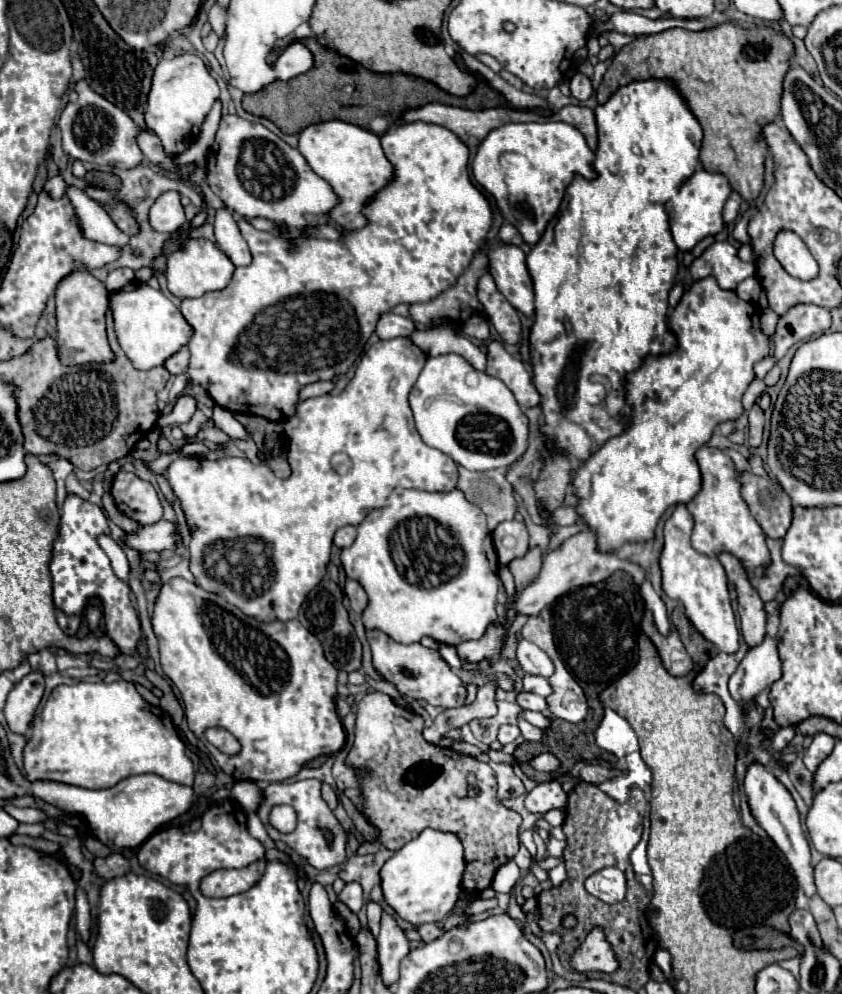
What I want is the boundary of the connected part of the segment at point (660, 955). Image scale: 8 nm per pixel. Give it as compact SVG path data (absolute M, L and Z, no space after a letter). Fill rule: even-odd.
M658 950L658 952L654 954L654 960L656 960L656 964L662 968L662 972L670 978L670 972L672 972L672 966L670 966L670 954L668 954L666 950Z

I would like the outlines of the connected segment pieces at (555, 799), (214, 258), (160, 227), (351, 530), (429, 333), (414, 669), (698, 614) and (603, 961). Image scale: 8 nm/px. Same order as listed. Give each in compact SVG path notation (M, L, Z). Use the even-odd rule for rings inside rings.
M542 782L526 794L526 810L546 814L552 808L566 808L566 792L558 782Z
M188 238L178 250L174 250L167 258L165 276L168 290L178 298L200 298L206 292L222 290L230 282L234 272L234 264L230 264L228 256L210 240L204 238Z
M176 190L164 192L150 208L148 212L148 220L150 226L156 232L176 232L184 226L186 216L184 216L184 208L180 204L180 194Z
M342 526L334 534L334 544L338 548L348 548L348 546L352 546L354 540L356 540L356 526Z
M428 328L428 330L416 330L410 340L422 348L428 356L440 356L440 354L458 354L466 362L470 362L476 370L486 368L486 354L468 338L464 338L458 330L450 328Z
M366 630L372 656L374 656L374 668L388 680L392 682L400 694L414 698L414 700L424 700L432 706L440 708L458 708L466 700L466 686L462 680L450 670L450 666L442 660L442 656L436 650L428 650L422 644L400 644L394 642L390 636L386 636L380 630Z
M678 504L672 516L664 524L664 548L658 558L658 564L662 570L662 590L670 598L682 602L688 620L706 640L716 644L718 650L726 654L734 654L738 652L740 634L738 634L734 612L730 606L726 572L716 558L700 554L692 548L690 544L692 526L694 522L690 520L690 512L686 510L686 504Z
M594 928L586 936L586 940L578 948L578 952L574 952L572 968L578 970L578 972L598 970L598 972L608 972L608 974L618 968L614 952L612 952L610 944L606 942L600 928Z

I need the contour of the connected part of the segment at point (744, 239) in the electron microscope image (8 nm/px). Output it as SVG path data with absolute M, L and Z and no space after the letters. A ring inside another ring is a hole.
M742 216L742 218L736 222L736 228L734 228L734 232L732 232L732 236L741 244L750 243L750 236L748 236L748 232L746 232L746 226L748 226L748 218Z

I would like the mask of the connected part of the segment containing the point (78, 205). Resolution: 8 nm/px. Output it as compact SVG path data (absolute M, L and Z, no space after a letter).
M70 186L66 196L70 198L70 202L74 204L74 208L78 212L82 232L86 238L112 246L128 244L128 236L118 230L110 216L106 214L106 210L100 208L100 204L96 204L92 198L88 198L82 190L78 190L76 186Z

